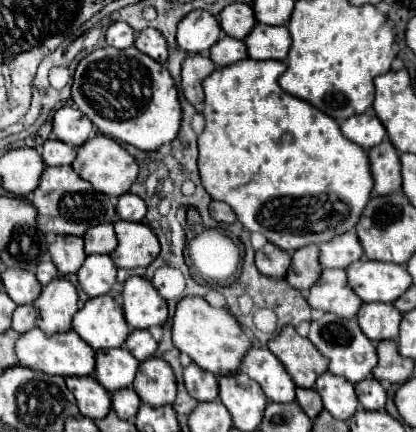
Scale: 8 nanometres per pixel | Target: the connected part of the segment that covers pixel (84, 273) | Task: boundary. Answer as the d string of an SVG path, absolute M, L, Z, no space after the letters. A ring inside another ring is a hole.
M90 254L78 270L78 284L88 296L108 294L116 282L116 264L108 254Z

